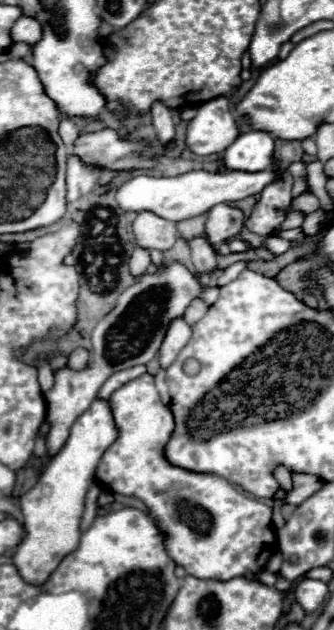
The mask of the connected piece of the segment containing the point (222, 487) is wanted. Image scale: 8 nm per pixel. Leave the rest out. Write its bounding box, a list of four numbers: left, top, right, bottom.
[96,373,276,581]

